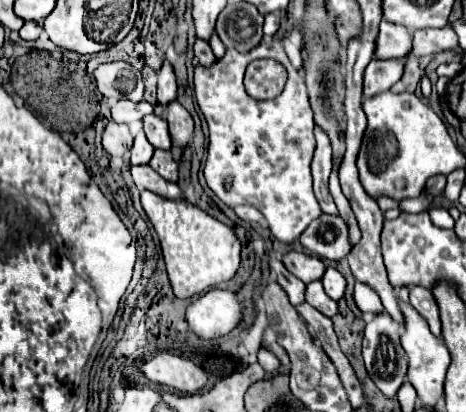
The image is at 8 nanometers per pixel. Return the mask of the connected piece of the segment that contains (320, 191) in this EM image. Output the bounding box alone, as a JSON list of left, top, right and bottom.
[312,126,338,214]

